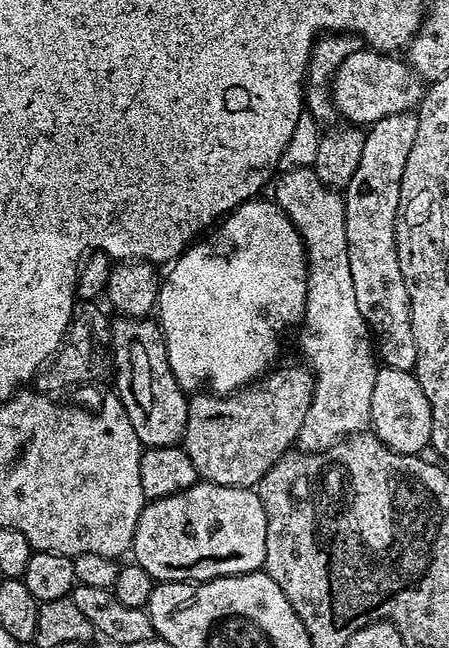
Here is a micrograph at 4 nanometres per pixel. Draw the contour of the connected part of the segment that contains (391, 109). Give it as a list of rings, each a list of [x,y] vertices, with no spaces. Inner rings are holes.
[[[361,50],[350,54],[338,66],[336,75],[332,77],[330,85],[332,90],[332,101],[336,103],[337,113],[345,116],[347,123],[352,126],[371,126],[390,114],[411,112],[424,99],[426,91],[425,81],[416,75],[416,71],[403,59],[392,54],[385,54],[375,50]]]

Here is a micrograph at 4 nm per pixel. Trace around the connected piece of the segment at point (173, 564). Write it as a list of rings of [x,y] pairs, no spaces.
[[[197,482],[178,494],[147,501],[140,512],[138,526],[134,530],[130,556],[156,582],[199,582],[259,572],[263,569],[266,558],[266,510],[260,501],[260,493],[252,488]]]

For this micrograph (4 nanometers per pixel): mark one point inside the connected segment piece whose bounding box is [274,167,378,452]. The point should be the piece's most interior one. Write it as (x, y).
(338, 349)

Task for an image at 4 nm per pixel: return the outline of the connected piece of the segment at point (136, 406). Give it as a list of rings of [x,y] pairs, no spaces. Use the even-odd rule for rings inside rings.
[[[120,316],[110,324],[112,368],[116,378],[115,395],[119,396],[134,434],[144,448],[177,446],[184,439],[188,401],[170,370],[166,342],[155,319],[143,316]]]

